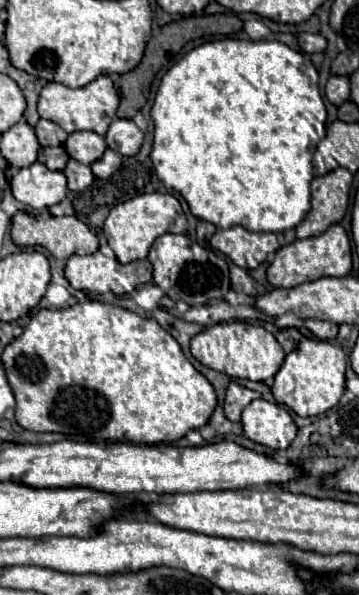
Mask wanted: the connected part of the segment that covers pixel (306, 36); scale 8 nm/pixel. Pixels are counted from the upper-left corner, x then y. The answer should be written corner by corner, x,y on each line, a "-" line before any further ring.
299,33
299,35
297,35
297,41
299,41
301,51
305,51
305,53
317,53
317,51
325,51
325,47
327,47
325,37
315,35
315,33

